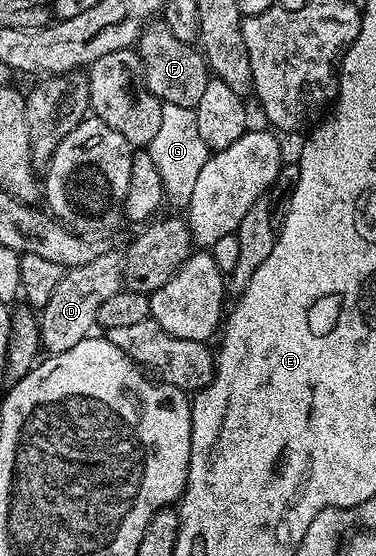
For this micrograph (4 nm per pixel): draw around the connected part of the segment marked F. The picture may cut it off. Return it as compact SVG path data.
M164 22L146 24L138 38L135 50L143 62L145 84L155 94L162 105L183 106L196 109L199 97L204 93L207 82L211 79L209 65L205 57L194 45L179 42L171 30L167 30Z

